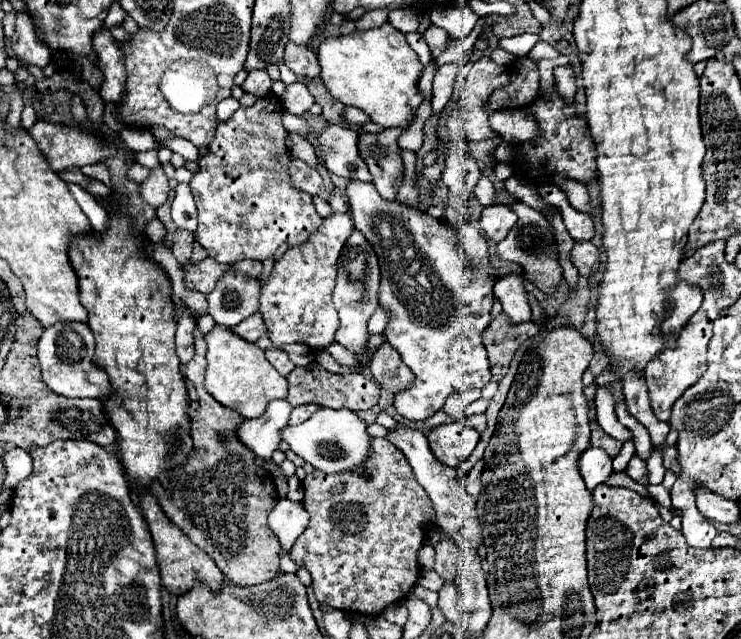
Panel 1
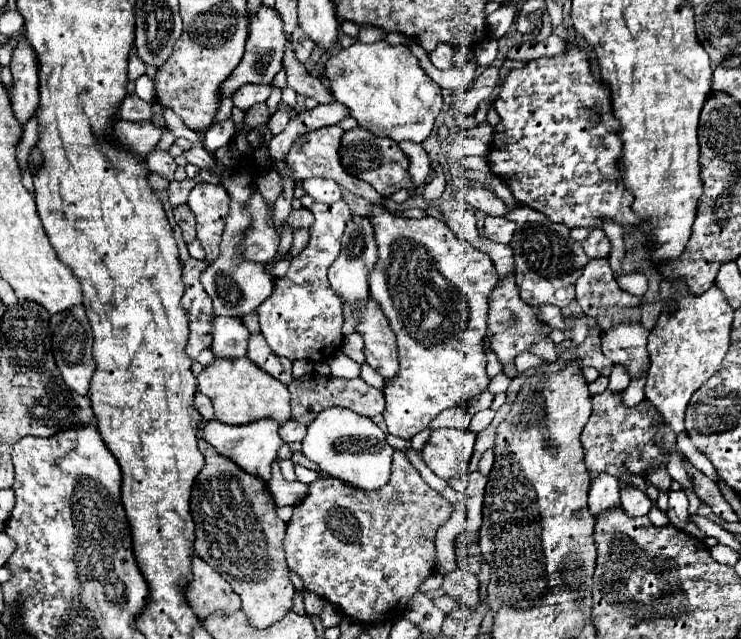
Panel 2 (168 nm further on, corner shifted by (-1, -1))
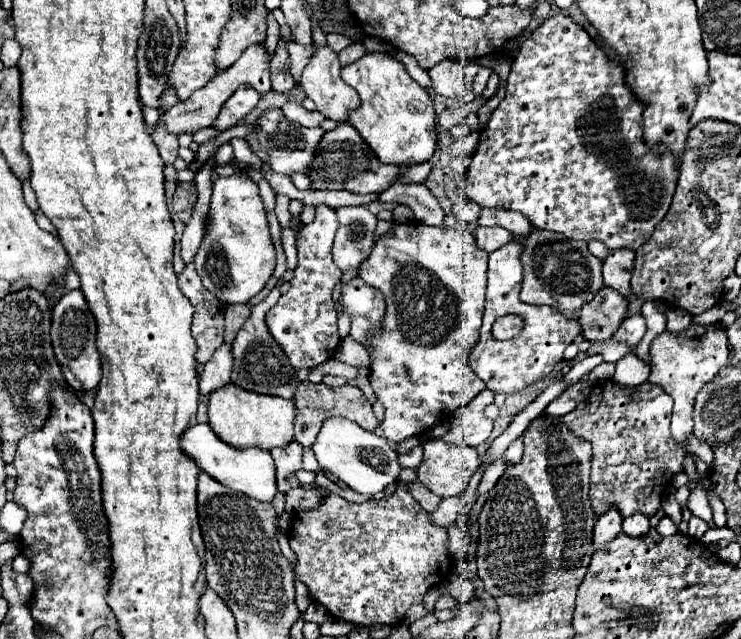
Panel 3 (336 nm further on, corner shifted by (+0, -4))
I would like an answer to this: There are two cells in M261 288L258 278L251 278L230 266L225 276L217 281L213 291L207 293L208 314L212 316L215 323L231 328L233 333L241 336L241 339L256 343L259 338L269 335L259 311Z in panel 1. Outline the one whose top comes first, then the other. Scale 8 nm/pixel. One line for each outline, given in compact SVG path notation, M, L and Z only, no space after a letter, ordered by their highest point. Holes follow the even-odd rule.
M230 266L225 276L217 281L213 291L207 293L208 314L212 316L215 323L232 329L259 311L261 288L262 285L258 278L251 278Z
M257 311L255 314L249 316L232 328L233 333L241 336L241 339L245 341L256 343L259 338L268 337L269 331L266 331L266 325L264 319L262 319L261 311Z

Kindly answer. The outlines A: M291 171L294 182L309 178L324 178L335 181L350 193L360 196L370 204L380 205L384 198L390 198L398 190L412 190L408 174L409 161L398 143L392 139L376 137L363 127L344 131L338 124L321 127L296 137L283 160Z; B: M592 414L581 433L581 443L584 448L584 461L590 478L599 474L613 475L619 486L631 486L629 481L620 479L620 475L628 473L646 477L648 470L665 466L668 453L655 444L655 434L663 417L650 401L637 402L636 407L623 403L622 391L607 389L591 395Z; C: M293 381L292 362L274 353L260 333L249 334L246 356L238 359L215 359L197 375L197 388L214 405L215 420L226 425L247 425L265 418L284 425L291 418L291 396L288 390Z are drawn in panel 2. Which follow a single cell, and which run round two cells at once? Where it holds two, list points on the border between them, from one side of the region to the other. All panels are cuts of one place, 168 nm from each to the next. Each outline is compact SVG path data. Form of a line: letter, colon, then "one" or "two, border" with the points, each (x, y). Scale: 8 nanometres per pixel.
A: two, border (344, 131), (338, 144), (342, 167), (349, 174), (367, 182), (385, 197)
B: one
C: two, border (245, 356), (266, 372), (287, 386)

